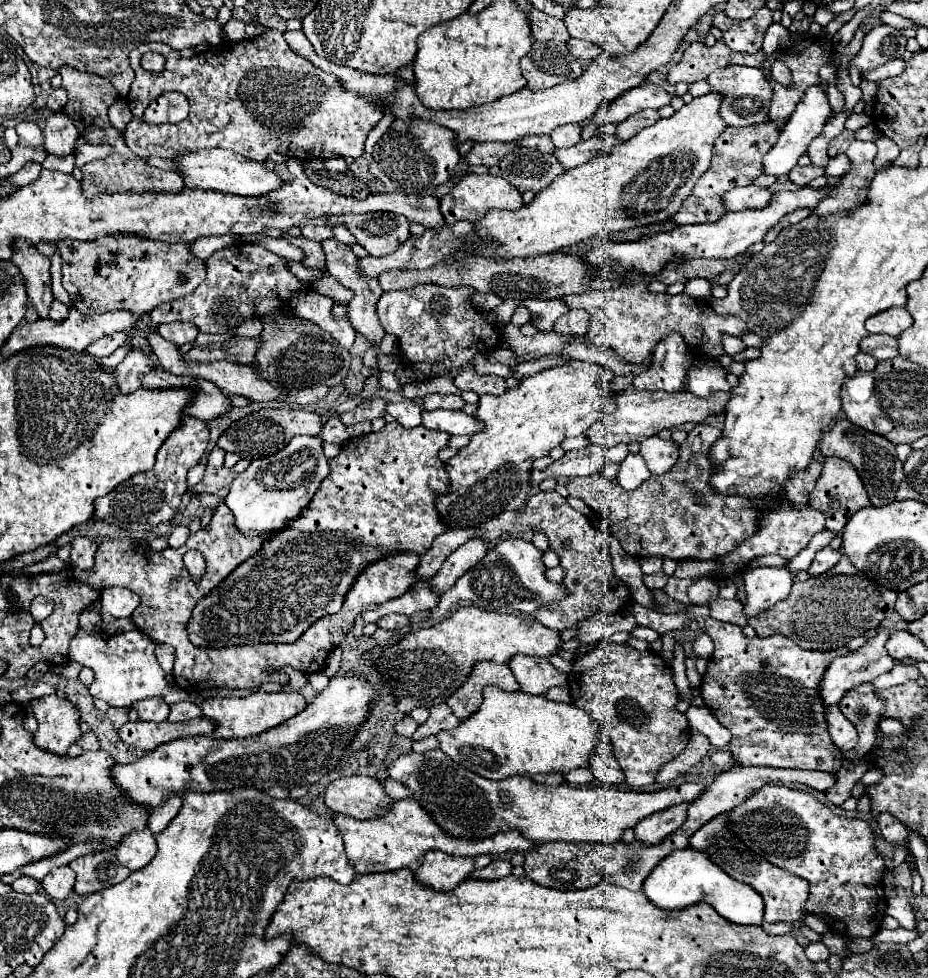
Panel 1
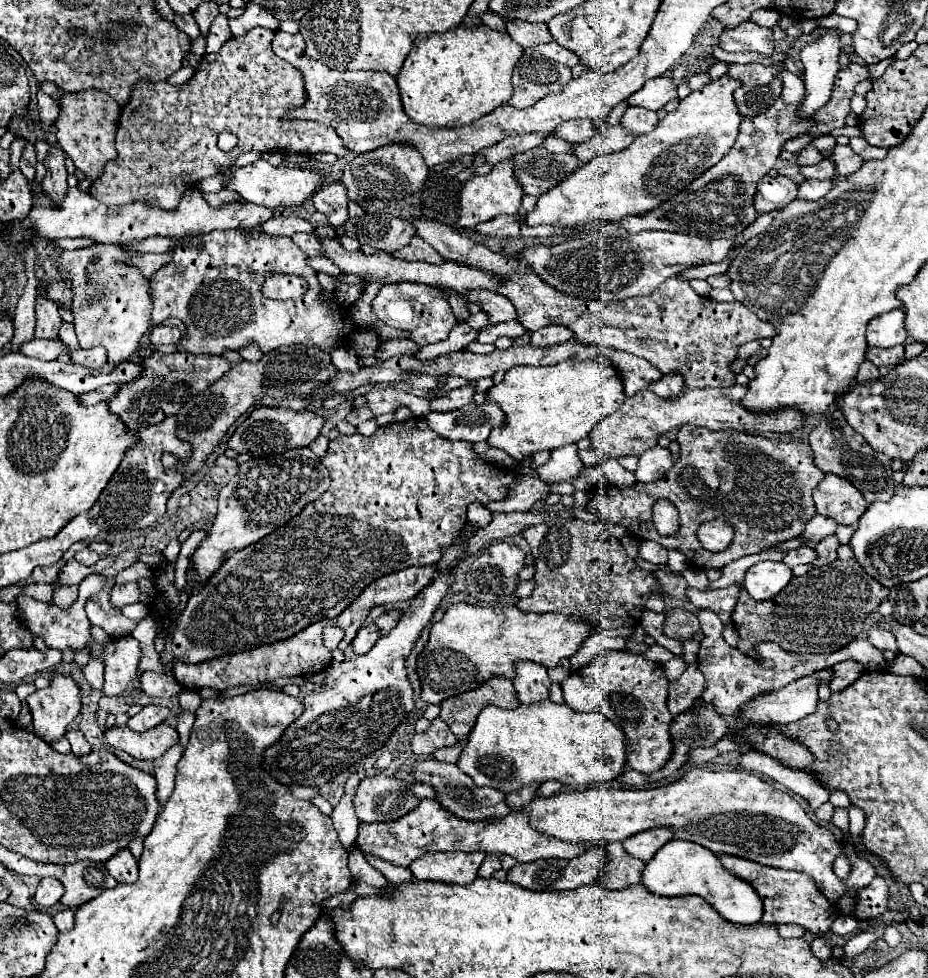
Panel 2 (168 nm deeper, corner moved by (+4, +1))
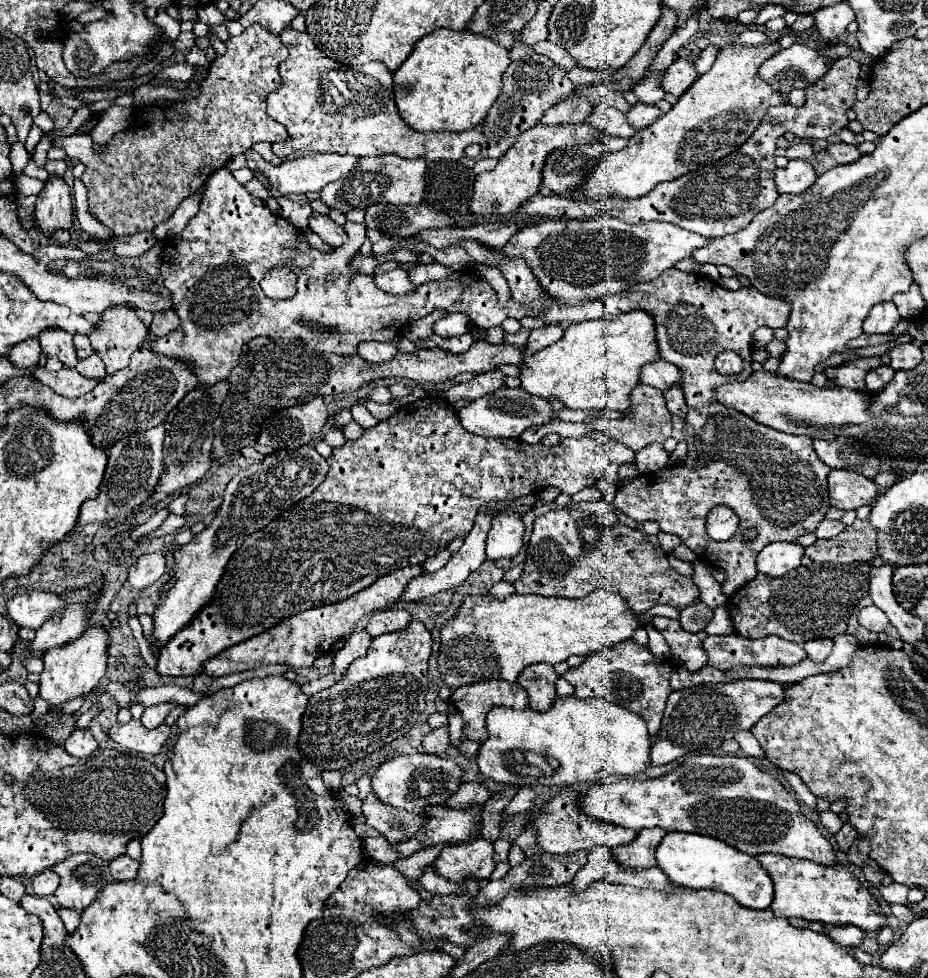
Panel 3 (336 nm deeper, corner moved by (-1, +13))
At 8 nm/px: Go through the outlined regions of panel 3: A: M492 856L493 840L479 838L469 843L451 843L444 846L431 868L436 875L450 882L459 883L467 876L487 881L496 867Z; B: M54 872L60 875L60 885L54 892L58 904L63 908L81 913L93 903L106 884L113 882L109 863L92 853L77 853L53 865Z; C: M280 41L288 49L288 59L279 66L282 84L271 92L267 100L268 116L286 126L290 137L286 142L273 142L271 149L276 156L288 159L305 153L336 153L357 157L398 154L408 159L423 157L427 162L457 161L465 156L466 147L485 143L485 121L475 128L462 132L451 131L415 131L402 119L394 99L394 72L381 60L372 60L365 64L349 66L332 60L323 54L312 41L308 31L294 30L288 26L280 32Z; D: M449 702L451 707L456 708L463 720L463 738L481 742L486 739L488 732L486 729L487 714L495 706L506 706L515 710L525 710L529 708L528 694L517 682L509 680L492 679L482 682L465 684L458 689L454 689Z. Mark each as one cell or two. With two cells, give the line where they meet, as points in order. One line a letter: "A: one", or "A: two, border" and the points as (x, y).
A: one
B: one
C: one
D: one

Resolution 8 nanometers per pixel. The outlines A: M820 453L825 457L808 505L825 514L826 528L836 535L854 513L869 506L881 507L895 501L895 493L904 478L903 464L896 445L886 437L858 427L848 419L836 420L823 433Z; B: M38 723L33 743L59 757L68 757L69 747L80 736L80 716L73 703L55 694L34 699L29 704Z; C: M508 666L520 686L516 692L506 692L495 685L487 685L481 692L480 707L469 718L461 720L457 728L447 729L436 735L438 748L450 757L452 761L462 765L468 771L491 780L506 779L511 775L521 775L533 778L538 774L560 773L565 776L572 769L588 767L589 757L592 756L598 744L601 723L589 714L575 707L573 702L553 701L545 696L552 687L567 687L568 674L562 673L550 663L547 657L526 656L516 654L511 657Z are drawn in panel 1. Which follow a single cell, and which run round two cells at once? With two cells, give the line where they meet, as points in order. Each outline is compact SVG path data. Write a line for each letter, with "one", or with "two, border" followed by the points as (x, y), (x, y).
A: two, border (825, 458), (828, 456), (839, 456), (847, 460), (862, 480), (872, 505)
B: one
C: two, border (520, 691), (528, 692), (531, 695), (544, 696)

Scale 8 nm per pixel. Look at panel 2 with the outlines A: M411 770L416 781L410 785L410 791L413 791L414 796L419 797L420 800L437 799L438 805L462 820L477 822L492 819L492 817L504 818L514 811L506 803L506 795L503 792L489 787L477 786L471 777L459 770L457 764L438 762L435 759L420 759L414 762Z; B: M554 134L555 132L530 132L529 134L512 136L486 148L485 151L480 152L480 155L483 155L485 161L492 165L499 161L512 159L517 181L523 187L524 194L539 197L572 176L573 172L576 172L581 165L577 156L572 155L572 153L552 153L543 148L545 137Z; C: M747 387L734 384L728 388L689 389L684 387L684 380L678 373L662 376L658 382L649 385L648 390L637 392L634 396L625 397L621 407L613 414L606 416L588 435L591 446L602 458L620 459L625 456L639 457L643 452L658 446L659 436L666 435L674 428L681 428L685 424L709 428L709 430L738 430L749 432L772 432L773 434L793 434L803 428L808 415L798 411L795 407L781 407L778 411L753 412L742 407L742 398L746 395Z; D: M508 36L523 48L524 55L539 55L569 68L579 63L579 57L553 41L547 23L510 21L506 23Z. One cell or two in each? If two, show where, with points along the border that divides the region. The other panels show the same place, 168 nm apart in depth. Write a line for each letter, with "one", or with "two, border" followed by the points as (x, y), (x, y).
A: two, border (416, 782), (429, 784), (436, 792), (436, 798)
B: two, border (541, 146), (536, 145), (526, 151), (515, 154), (511, 158)
C: two, border (684, 387), (679, 395), (668, 399), (648, 389)
D: two, border (552, 41), (527, 46), (523, 49)

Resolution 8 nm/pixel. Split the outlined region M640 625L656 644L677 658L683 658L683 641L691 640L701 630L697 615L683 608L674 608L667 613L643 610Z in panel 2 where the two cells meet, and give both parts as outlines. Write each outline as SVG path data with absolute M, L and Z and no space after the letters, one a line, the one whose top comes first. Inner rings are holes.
M674 608L665 613L665 616L663 631L674 640L691 640L701 630L697 615L686 609Z
M643 610L640 625L646 634L655 639L655 643L672 652L675 657L683 658L683 642L674 640L664 633L665 613Z

